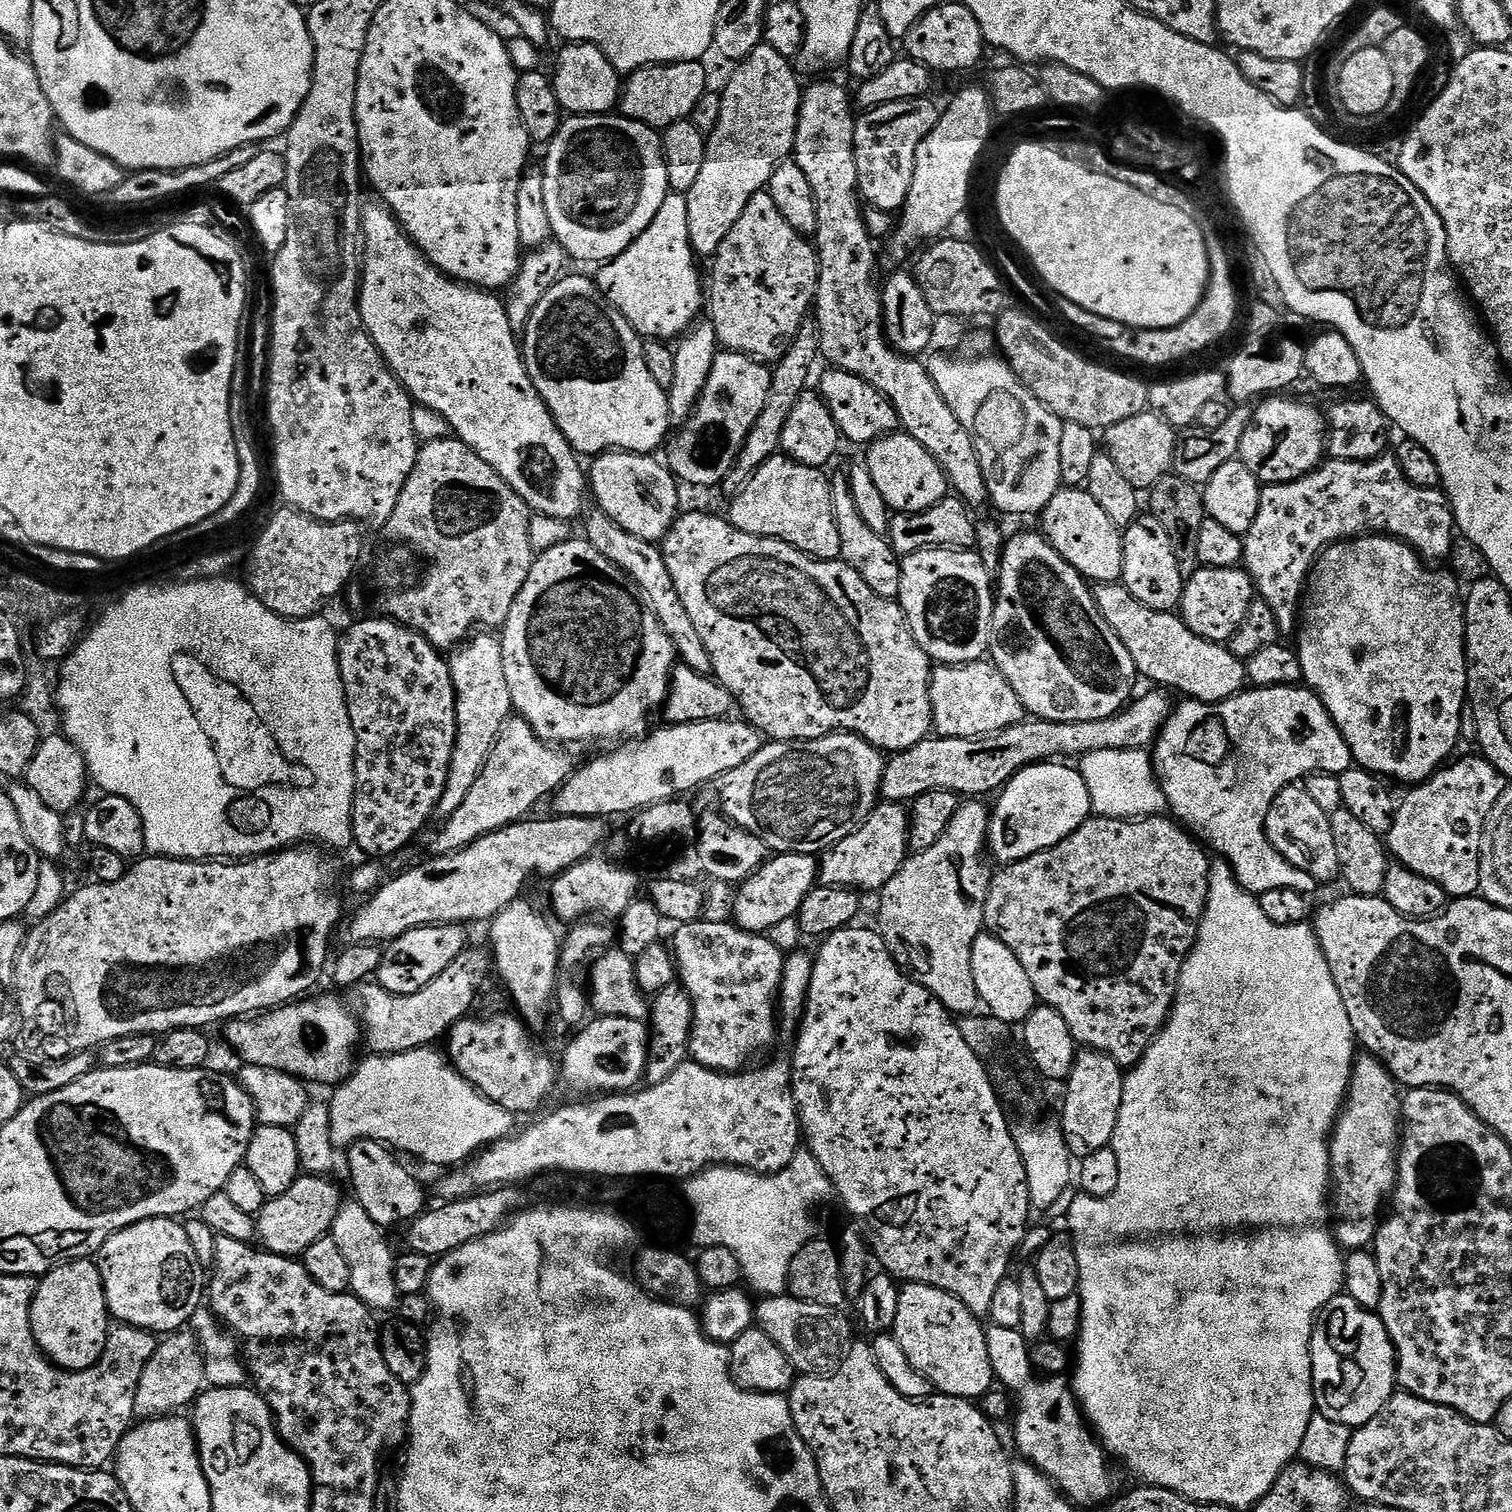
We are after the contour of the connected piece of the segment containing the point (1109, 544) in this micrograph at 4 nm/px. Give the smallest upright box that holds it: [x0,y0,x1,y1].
[1042,486,1124,584]

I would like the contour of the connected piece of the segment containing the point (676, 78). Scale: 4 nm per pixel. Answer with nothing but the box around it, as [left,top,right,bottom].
[618,60,709,130]

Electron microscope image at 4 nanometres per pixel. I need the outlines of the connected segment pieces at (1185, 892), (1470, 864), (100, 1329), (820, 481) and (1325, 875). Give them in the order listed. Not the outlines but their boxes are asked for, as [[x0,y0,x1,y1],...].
[[984,815,1213,1070],[1386,755,1506,897],[32,1259,110,1372],[726,454,842,560],[1265,786,1340,882]]

